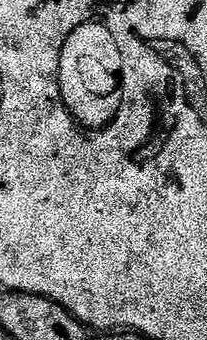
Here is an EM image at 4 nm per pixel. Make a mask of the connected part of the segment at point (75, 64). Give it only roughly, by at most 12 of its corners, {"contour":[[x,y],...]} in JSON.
{"contour":[[88,21],[61,51],[59,86],[84,129],[123,102],[125,55]]}

